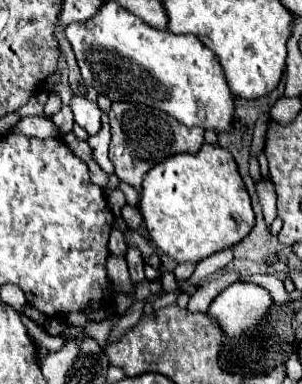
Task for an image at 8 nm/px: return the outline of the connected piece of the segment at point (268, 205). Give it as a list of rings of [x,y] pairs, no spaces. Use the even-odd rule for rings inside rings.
[[[263,179],[261,183],[257,183],[257,193],[259,193],[259,201],[261,201],[261,207],[263,207],[263,217],[265,217],[265,223],[267,227],[273,223],[273,219],[277,217],[277,211],[275,211],[275,185],[267,179]]]

